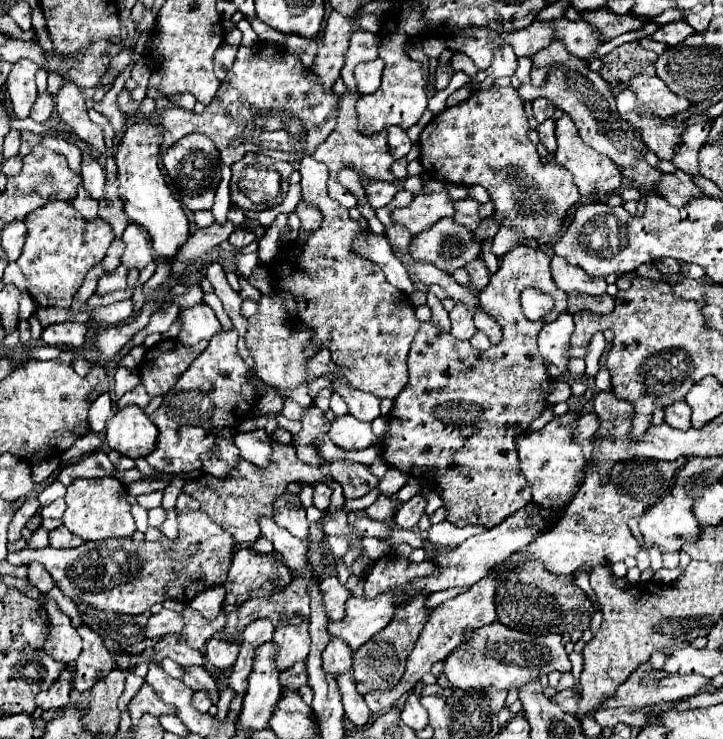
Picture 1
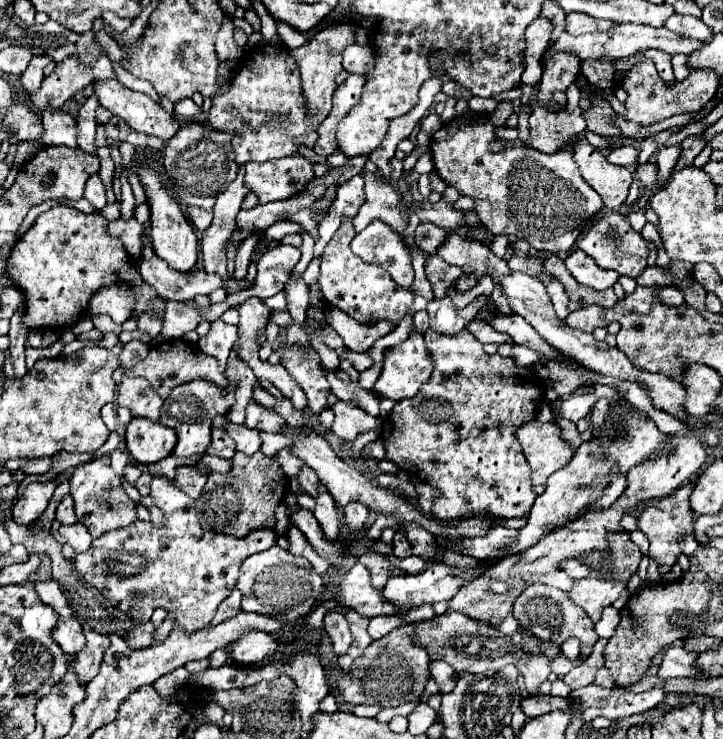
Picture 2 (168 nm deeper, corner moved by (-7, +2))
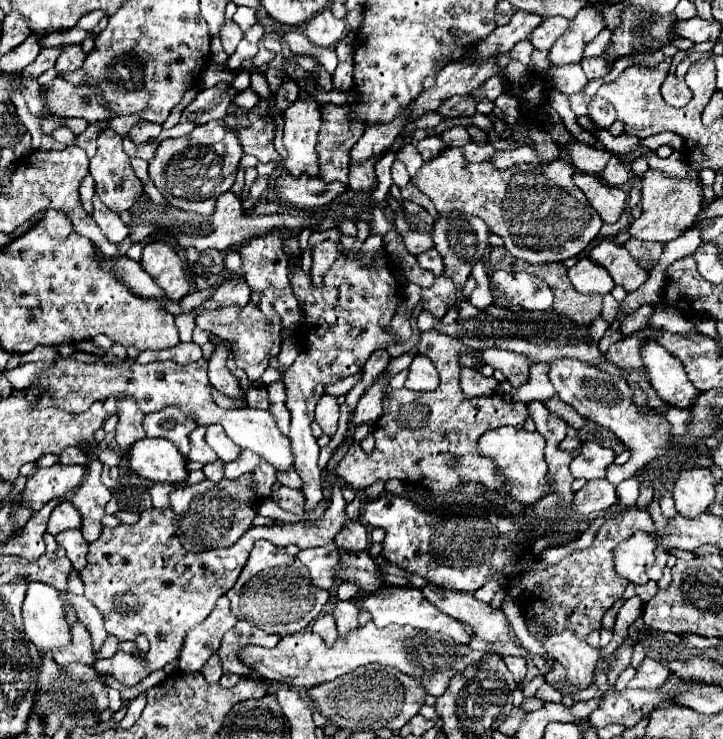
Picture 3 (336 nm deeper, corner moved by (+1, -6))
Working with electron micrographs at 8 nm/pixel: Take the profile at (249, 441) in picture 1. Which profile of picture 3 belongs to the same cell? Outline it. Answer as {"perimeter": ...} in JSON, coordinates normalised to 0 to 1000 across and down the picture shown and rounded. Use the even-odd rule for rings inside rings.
{"perimeter":[[[288,576],[285,579],[285,601],[302,614],[304,622],[321,625],[329,620],[332,606],[313,590],[307,576]]]}

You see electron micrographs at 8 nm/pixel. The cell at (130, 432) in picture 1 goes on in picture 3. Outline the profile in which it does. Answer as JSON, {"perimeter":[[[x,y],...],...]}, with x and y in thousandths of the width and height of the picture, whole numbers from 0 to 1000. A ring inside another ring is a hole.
{"perimeter":[[[199,593],[180,609],[180,636],[210,652],[254,655],[260,650],[260,622],[235,595]]]}

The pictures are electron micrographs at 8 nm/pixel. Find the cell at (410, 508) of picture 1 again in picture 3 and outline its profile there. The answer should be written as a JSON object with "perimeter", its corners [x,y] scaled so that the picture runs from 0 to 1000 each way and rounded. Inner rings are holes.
{"perimeter":[[[598,790],[589,793],[584,801],[595,815],[600,815],[600,820],[606,820],[620,834],[653,844],[661,863],[672,863],[672,869],[708,866],[703,858],[705,842],[692,823],[680,823],[678,817],[664,815],[653,804],[642,804],[642,801],[611,798],[609,804],[609,798],[603,798]]]}

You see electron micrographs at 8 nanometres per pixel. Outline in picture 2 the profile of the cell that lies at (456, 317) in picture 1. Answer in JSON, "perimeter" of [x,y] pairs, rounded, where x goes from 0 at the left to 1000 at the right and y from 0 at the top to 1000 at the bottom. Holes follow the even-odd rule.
{"perimeter":[[[653,433],[645,447],[647,447],[650,452],[656,452],[667,465],[675,465],[675,463],[680,463],[680,465],[694,465],[694,463],[703,463],[703,460],[705,460],[705,455],[694,455],[692,449],[683,449],[683,444],[678,444],[678,441],[675,441],[672,436],[667,436],[667,433]]]}

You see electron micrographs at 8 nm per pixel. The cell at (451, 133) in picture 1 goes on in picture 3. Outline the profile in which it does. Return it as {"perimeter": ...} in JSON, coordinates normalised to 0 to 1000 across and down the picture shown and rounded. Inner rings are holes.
{"perimeter":[[[633,200],[614,203],[600,217],[584,222],[575,238],[570,238],[570,249],[586,260],[603,279],[606,290],[622,290],[625,284],[636,284],[653,292],[661,292],[672,300],[675,311],[697,325],[697,336],[716,352],[730,357],[752,357],[752,355],[780,355],[797,344],[802,344],[833,309],[830,292],[822,287],[808,260],[794,254],[791,246],[794,225],[783,217],[766,217],[761,222],[716,222],[703,230],[686,230],[678,222],[650,222],[642,217]]]}

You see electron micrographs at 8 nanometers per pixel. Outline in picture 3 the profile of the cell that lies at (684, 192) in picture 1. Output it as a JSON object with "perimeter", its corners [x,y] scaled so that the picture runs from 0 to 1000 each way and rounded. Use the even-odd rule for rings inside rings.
{"perimeter":[[[846,211],[846,214],[841,217],[841,222],[838,222],[838,227],[833,230],[833,235],[827,235],[827,238],[830,238],[838,249],[858,254],[860,249],[871,246],[874,233],[871,233],[871,225],[869,225],[869,222],[860,222],[852,211]]]}

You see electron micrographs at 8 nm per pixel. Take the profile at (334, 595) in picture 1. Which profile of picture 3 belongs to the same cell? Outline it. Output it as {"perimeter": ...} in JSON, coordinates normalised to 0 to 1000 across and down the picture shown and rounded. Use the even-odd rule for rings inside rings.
{"perimeter":[[[531,793],[526,796],[520,804],[509,804],[495,809],[495,820],[501,825],[509,825],[515,831],[515,839],[520,842],[520,847],[531,850],[539,844],[550,844],[550,847],[570,847],[578,853],[595,853],[595,855],[609,855],[620,863],[625,863],[631,871],[647,874],[650,866],[656,863],[656,853],[636,839],[628,839],[625,834],[617,834],[614,828],[609,828],[598,815],[589,812],[589,806],[584,806],[584,798],[578,796],[539,796]]]}

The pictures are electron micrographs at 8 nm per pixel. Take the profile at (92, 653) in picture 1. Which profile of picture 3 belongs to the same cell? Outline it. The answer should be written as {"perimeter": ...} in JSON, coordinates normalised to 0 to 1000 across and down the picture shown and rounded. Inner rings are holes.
{"perimeter":[[[105,842],[105,844],[100,844],[97,855],[100,855],[97,874],[77,877],[75,882],[69,882],[69,888],[77,893],[80,901],[91,901],[97,896],[127,899],[130,896],[130,880],[127,880],[127,863],[124,863],[124,855],[119,853],[119,847]]]}

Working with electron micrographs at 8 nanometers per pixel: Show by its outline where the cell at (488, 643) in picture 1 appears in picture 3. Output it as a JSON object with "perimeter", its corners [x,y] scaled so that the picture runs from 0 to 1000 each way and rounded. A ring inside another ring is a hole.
{"perimeter":[[[515,839],[503,847],[495,847],[481,861],[467,861],[462,874],[451,874],[443,861],[423,853],[390,861],[379,877],[340,874],[332,882],[335,896],[346,899],[362,917],[382,920],[407,931],[432,931],[456,923],[473,912],[481,912],[498,901],[528,899],[573,915],[598,942],[609,942],[620,931],[620,923],[628,912],[667,893],[667,888],[669,882],[656,882],[650,880],[650,874],[628,871],[628,866],[617,866],[617,861],[600,861],[600,855],[573,855],[573,850],[550,847],[523,850]]]}

